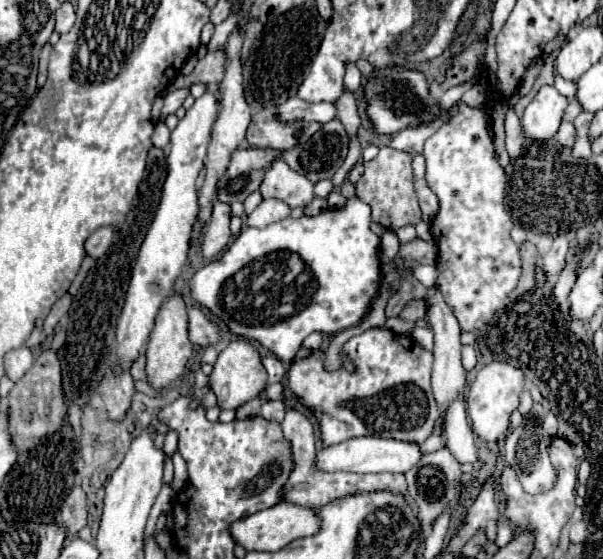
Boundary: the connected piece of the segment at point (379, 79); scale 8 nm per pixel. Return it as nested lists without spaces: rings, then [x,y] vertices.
[[[387,66],[387,68],[373,68],[371,76],[363,80],[363,92],[365,92],[365,104],[367,104],[367,118],[371,122],[371,130],[375,134],[397,134],[405,128],[417,128],[421,124],[433,122],[437,116],[443,116],[443,120],[449,120],[455,116],[457,106],[451,106],[449,110],[441,112],[437,98],[429,92],[425,74],[417,68],[407,66]]]

